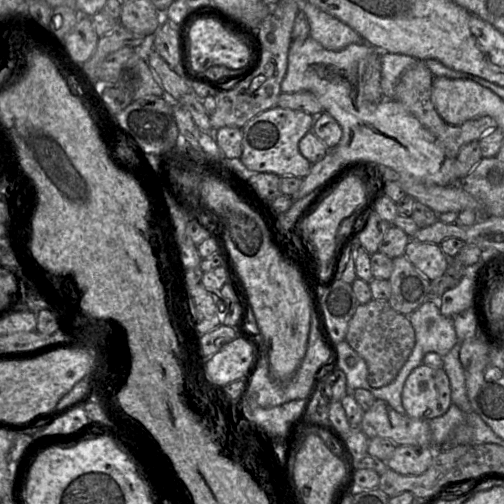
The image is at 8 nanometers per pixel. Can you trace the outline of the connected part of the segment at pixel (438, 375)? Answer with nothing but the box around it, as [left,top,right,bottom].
[402,364,452,420]

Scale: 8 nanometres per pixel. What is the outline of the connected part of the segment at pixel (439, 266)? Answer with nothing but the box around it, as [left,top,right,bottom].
[404,239,450,281]

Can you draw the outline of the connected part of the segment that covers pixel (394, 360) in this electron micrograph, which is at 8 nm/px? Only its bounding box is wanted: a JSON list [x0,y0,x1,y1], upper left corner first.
[345,300,415,388]

